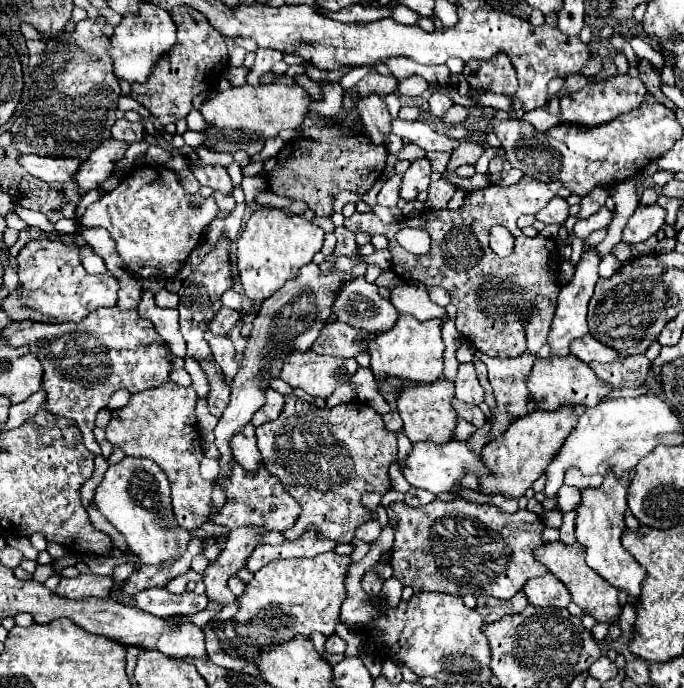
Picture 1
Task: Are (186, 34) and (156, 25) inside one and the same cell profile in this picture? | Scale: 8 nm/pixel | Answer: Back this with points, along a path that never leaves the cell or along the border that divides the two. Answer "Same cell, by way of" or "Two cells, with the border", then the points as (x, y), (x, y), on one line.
Two cells, with the border (130, 83), (146, 82), (150, 73), (154, 70), (158, 59), (176, 42), (177, 24), (173, 21), (170, 12)

